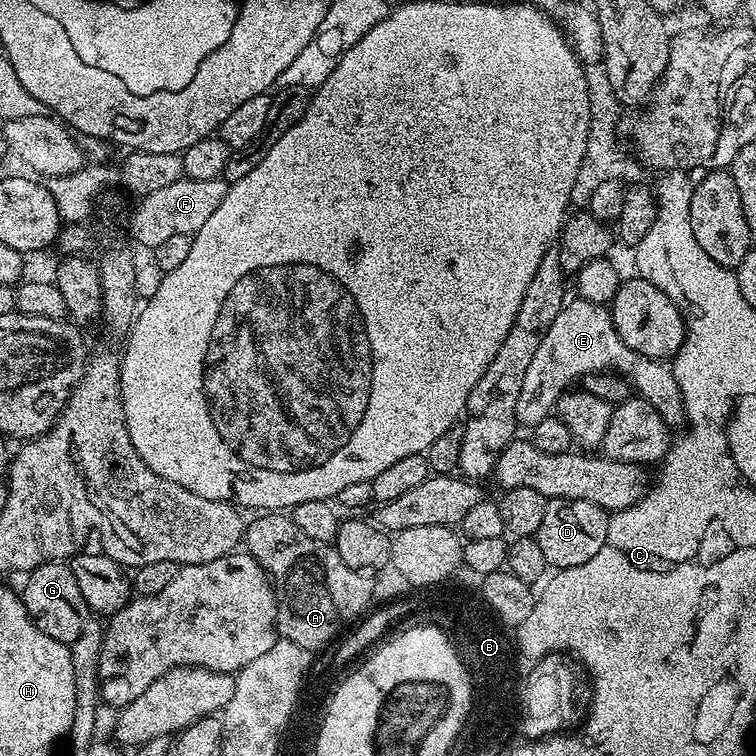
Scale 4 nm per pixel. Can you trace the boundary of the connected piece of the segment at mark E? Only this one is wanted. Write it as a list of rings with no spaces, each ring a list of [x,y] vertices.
[[[579,298],[569,299],[564,309],[550,322],[542,346],[534,354],[526,378],[522,378],[522,390],[518,393],[516,418],[521,425],[531,426],[542,422],[542,418],[553,415],[560,397],[573,387],[572,384],[597,372],[614,372],[624,377],[641,400],[650,402],[658,414],[668,423],[669,429],[685,423],[684,395],[680,381],[674,378],[671,367],[663,360],[651,360],[626,346],[612,325],[611,311],[603,304],[586,302]]]

